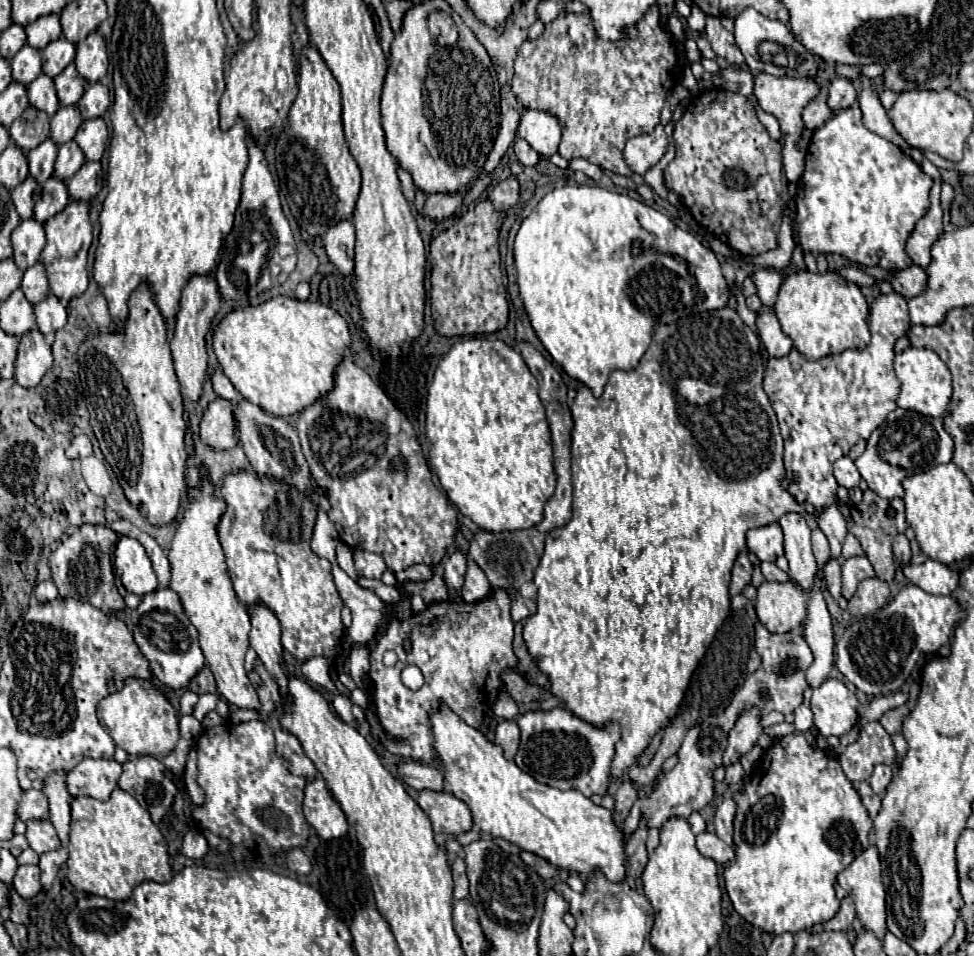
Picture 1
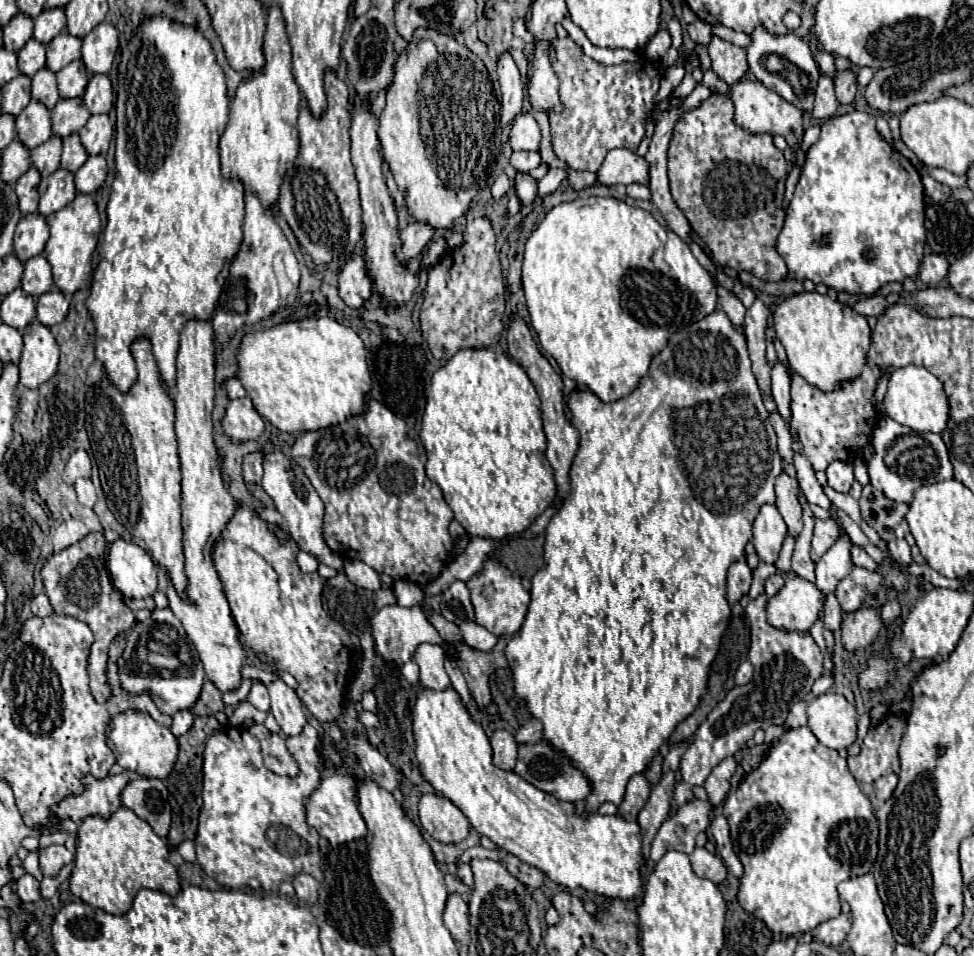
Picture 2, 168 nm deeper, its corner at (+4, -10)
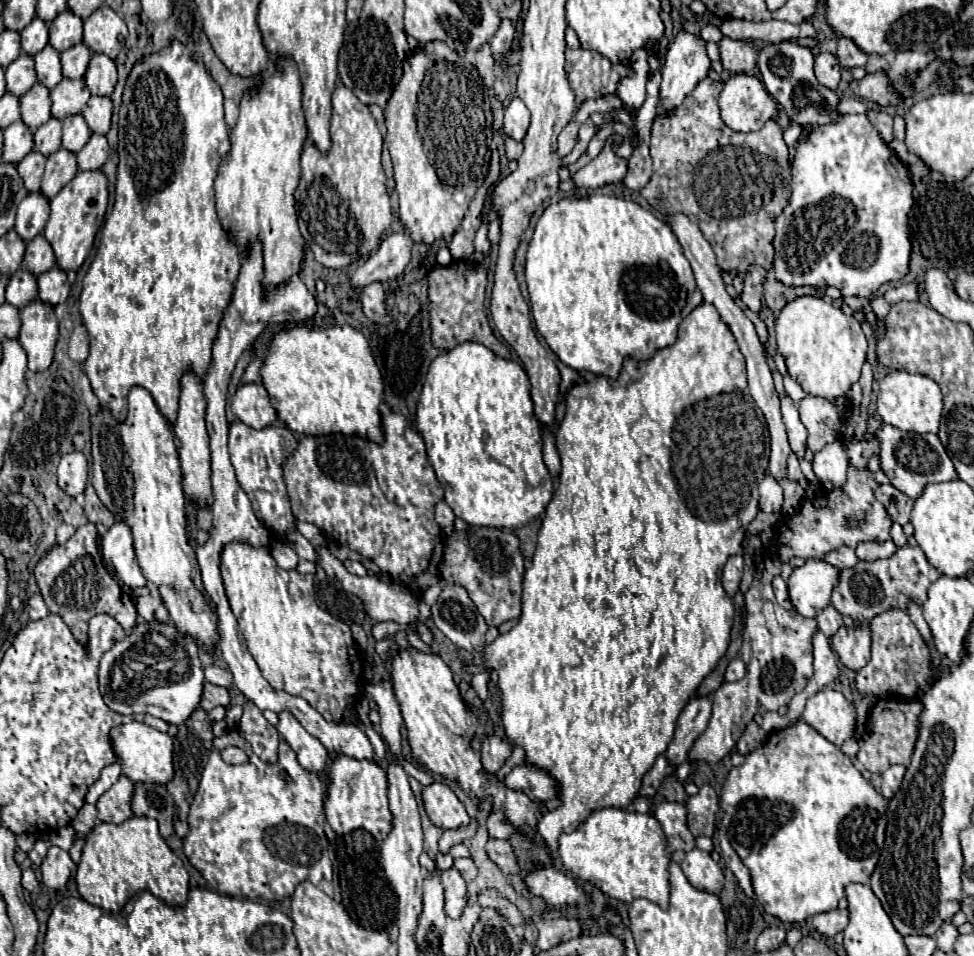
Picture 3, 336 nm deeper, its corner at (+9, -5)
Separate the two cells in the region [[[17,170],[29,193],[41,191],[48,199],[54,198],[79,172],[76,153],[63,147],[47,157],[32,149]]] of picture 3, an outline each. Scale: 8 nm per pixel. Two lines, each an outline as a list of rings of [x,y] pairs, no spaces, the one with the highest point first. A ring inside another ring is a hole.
[[[58,148],[47,156],[41,183],[42,194],[48,199],[54,198],[78,172],[76,153]]]
[[[32,149],[17,165],[17,170],[29,193],[41,191],[46,162],[46,156]]]

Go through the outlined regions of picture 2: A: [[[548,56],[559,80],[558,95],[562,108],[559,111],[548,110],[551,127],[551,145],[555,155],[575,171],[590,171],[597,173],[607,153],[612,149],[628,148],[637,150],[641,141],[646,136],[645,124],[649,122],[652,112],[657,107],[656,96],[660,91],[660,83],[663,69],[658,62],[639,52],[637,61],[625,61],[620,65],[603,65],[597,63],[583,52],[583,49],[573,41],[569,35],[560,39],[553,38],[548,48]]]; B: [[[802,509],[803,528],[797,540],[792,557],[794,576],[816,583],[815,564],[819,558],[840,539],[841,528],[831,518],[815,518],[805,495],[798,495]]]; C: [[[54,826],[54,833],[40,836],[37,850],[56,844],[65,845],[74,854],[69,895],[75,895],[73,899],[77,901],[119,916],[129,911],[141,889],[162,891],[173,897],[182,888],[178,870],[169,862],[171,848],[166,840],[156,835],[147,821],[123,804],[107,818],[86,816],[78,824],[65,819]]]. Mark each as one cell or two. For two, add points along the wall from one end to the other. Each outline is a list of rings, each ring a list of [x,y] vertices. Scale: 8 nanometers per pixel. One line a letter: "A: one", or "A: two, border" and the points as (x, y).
A: one
B: two, border (816, 518), (810, 540), (812, 559), (815, 562)
C: two, border (78, 823), (76, 838), (74, 853)

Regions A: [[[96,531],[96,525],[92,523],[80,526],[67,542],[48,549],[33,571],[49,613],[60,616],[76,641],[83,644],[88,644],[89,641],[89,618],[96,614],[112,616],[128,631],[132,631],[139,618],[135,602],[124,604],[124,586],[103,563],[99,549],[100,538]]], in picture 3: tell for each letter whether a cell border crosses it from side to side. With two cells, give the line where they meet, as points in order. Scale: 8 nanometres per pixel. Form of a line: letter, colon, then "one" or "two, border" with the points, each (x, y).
A: one

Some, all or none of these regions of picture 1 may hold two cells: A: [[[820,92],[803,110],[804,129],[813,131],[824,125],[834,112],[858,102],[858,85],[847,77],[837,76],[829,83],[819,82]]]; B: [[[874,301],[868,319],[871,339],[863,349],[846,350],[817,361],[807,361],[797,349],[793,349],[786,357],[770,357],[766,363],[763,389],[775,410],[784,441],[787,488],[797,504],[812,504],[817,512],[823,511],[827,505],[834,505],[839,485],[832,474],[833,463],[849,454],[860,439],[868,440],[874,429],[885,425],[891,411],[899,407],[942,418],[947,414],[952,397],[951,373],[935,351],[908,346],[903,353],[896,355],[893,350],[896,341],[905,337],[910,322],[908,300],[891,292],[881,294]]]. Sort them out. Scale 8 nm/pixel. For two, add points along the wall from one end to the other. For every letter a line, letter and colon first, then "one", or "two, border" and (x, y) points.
A: two, border (830, 82), (827, 86), (826, 103), (833, 112)
B: two, border (896, 355), (893, 358), (893, 370), (898, 382), (898, 406)

